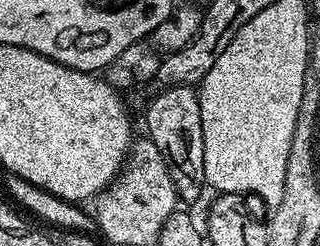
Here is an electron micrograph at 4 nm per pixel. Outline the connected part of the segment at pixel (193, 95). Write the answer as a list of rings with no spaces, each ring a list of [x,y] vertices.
[[[169,85],[159,92],[144,113],[144,121],[148,124],[147,140],[154,142],[158,151],[162,151],[177,198],[181,202],[196,201],[206,190],[199,92],[190,85]]]

